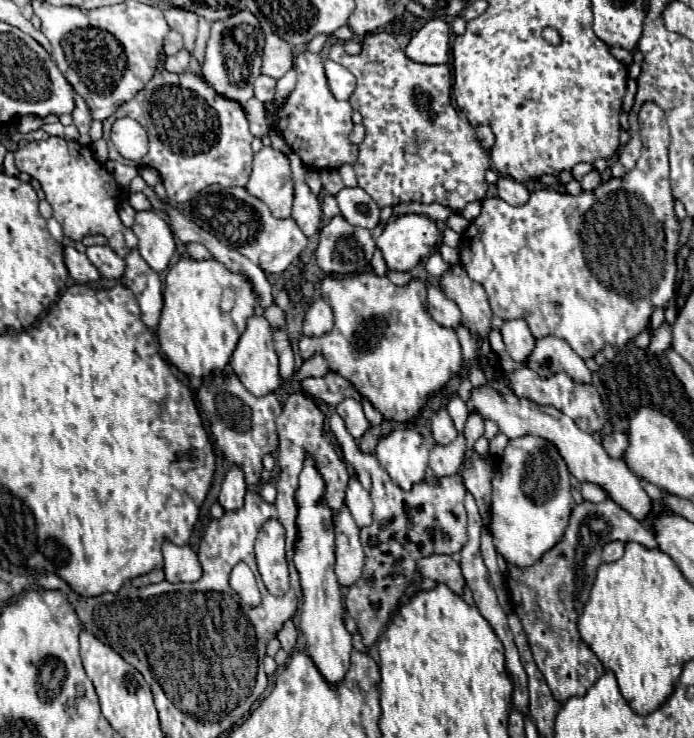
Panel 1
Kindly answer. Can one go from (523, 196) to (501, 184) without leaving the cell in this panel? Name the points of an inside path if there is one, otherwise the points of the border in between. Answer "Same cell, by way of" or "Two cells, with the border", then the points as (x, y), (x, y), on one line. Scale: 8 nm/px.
Same cell, by way of (519, 191)

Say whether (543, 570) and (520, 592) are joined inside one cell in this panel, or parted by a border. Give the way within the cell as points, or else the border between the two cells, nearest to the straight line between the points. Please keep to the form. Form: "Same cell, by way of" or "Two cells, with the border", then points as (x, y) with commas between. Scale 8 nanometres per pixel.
Same cell, by way of (520, 587)

